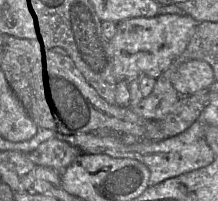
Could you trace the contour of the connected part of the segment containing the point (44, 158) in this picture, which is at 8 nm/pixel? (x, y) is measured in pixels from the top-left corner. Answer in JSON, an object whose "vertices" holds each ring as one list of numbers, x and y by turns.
{"vertices":[[50,139,31,152,29,158,36,165,49,167,61,174,82,155,85,154,81,154,80,150,67,142]]}

